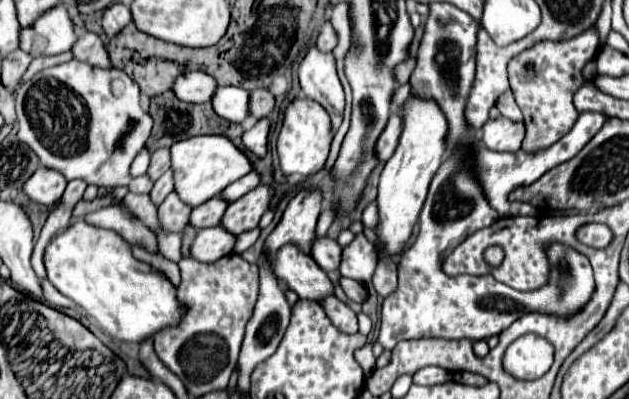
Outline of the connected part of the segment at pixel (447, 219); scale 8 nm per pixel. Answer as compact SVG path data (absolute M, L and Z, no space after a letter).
M465 150L453 152L449 160L443 162L443 166L437 170L429 194L425 200L425 206L419 216L419 230L415 236L415 242L407 252L397 262L397 272L399 272L399 284L397 288L383 300L381 304L381 328L377 342L391 350L397 342L409 340L409 338L447 338L447 340L459 340L459 338L469 338L469 340L487 340L493 334L501 334L505 328L509 328L521 314L525 312L541 312L541 314L551 314L551 316L575 316L585 308L589 302L589 296L593 296L593 270L585 254L577 252L575 248L569 248L565 244L555 242L545 250L549 258L549 282L533 292L519 292L513 288L507 288L505 284L499 284L493 276L447 276L441 270L443 258L457 246L461 240L471 236L473 232L491 226L497 220L497 212L489 206L485 200L479 182L473 178L473 174L467 168L469 164L469 154Z

